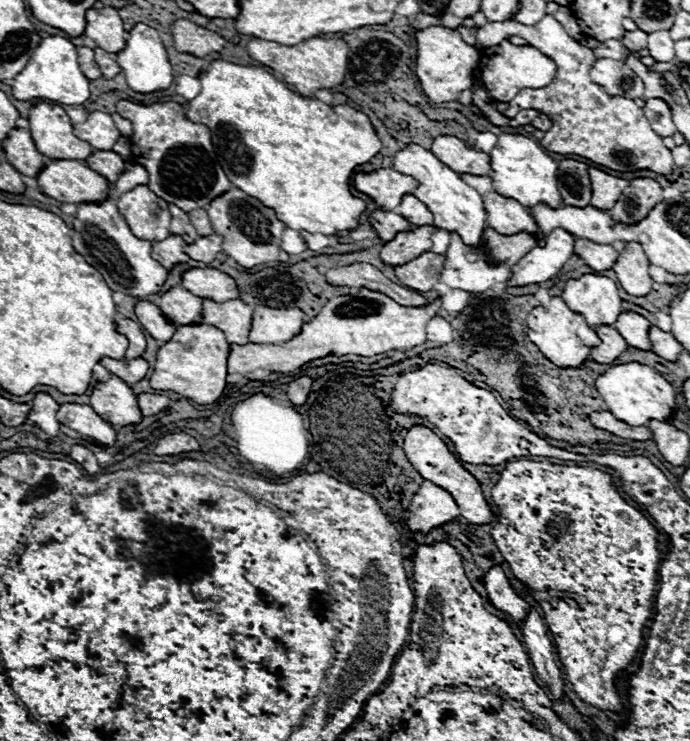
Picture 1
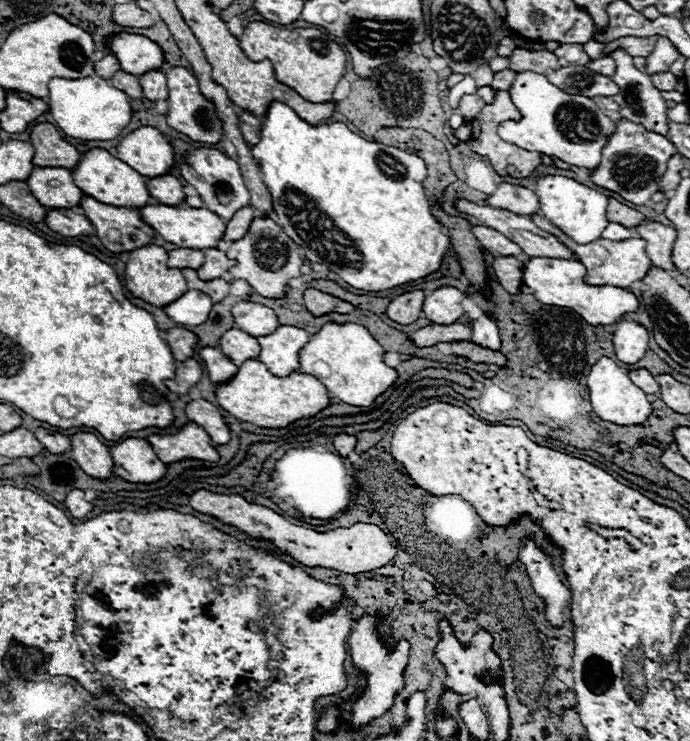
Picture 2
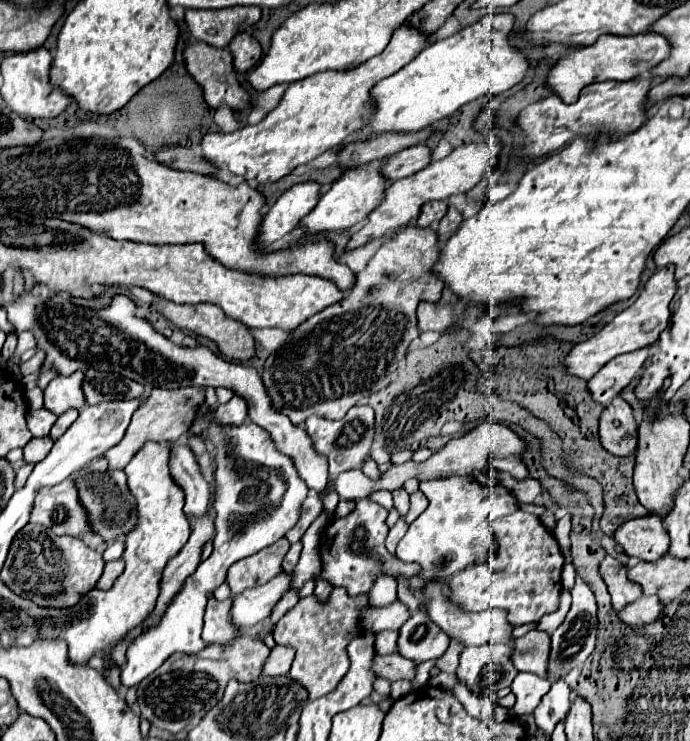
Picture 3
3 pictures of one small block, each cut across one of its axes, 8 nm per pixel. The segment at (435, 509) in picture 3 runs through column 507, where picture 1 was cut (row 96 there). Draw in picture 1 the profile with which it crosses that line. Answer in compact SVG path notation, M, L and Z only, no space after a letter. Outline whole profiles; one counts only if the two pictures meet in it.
M508 40L490 48L480 48L478 70L488 96L498 102L510 102L522 88L544 88L556 76L554 60L544 56L534 46L514 46Z

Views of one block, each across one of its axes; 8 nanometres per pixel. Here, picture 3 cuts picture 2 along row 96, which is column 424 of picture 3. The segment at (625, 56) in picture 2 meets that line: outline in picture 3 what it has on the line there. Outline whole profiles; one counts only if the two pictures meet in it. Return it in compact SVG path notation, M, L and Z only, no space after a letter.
M424 612L412 614L398 630L398 654L422 664L440 658L448 648L448 634L442 632Z

